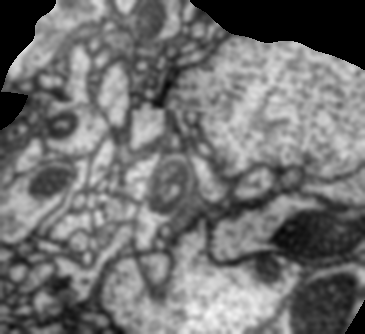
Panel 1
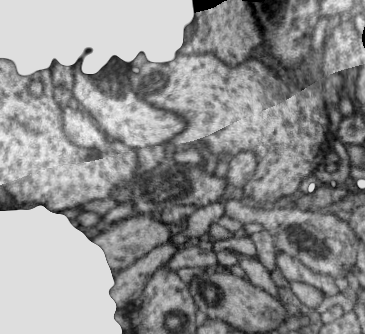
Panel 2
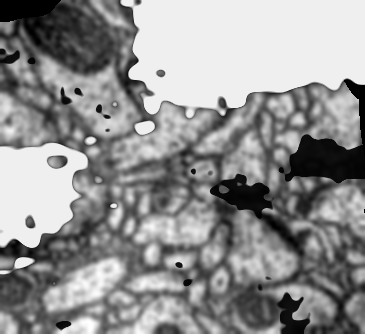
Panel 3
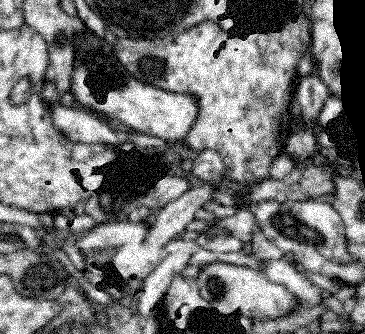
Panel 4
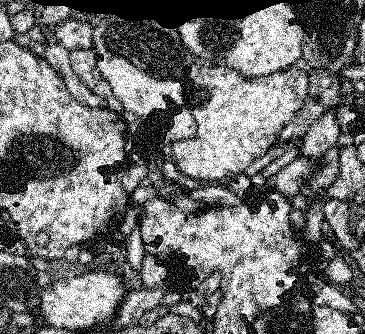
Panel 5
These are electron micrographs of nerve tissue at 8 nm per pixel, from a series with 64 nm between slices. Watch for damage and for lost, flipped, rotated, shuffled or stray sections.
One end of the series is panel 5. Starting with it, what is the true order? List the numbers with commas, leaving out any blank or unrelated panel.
5, 3, 1, 2, 4

